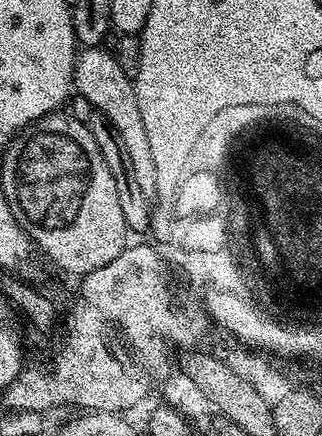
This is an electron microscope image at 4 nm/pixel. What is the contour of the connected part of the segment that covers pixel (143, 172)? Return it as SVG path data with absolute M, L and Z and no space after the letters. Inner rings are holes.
M101 47L84 48L74 59L73 84L76 94L91 101L93 107L112 125L130 164L130 175L137 191L142 198L153 199L156 195L157 174L138 107L136 86L119 68L116 56L110 52L108 54Z

